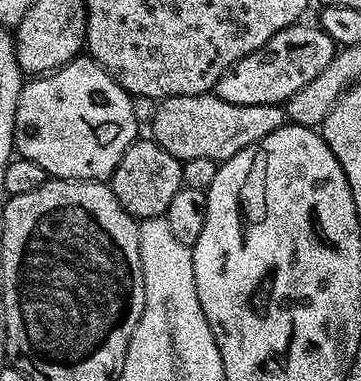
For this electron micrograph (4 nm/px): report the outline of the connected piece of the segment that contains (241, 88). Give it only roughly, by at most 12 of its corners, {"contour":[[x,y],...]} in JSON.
{"contour":[[313,23],[280,30],[218,79],[240,106],[285,105],[334,61]]}

